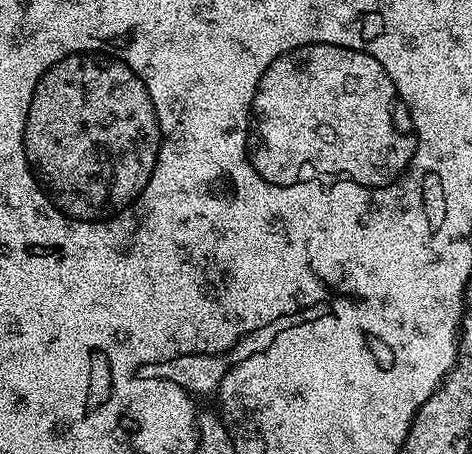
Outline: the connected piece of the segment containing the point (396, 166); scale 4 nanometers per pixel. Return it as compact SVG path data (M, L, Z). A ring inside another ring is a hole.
M307 44L301 48L295 48L291 54L279 56L268 67L266 86L262 86L254 94L254 102L248 121L248 160L254 166L256 173L271 184L290 186L317 178L335 178L349 180L364 188L382 188L384 185L392 183L393 180L400 179L400 175L404 173L404 169L412 161L412 155L415 152L416 131L412 129L412 116L402 102L394 82L390 82L390 74L386 74L384 67L365 52L350 50L346 46L334 46L333 44Z

